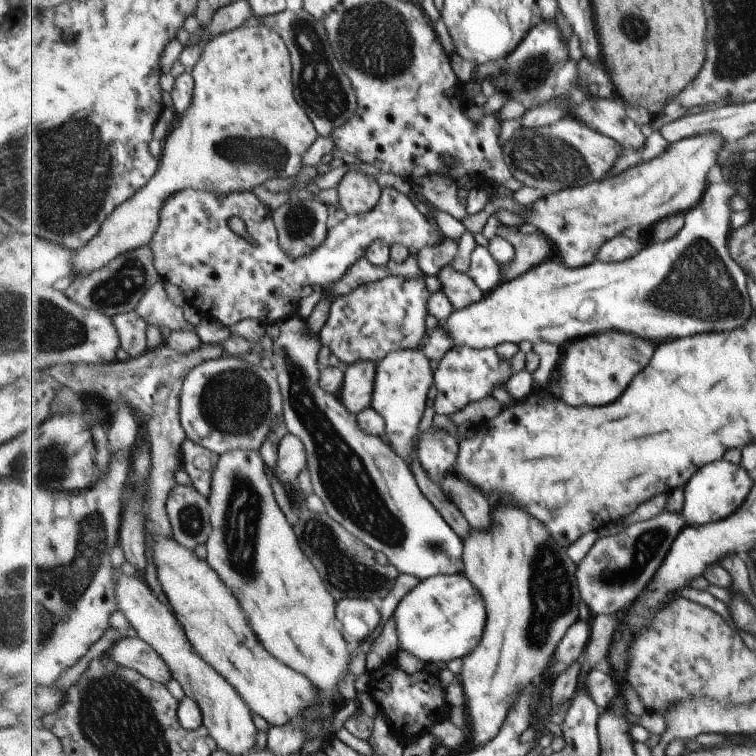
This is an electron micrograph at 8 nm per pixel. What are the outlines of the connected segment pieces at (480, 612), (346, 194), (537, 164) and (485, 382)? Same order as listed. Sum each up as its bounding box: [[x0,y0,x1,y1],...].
[[392,573,487,665],[337,170,383,216],[503,115,623,194],[433,345,513,416]]

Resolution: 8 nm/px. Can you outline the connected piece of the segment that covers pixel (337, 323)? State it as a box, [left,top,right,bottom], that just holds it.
[319,276,432,366]

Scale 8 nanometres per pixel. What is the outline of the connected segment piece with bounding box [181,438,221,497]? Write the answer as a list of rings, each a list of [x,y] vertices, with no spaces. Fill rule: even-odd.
[[[188,438],[181,446],[183,457],[183,469],[188,474],[192,485],[203,496],[211,494],[211,484],[215,466],[219,464],[220,454],[211,452],[208,448],[189,440]]]

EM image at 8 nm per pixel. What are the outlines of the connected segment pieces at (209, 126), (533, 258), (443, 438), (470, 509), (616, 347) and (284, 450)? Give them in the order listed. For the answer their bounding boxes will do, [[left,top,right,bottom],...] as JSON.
[[73,24,319,275],[495,225,551,282],[418,430,459,482],[443,478,493,530],[557,332,655,406],[276,433,307,486]]

